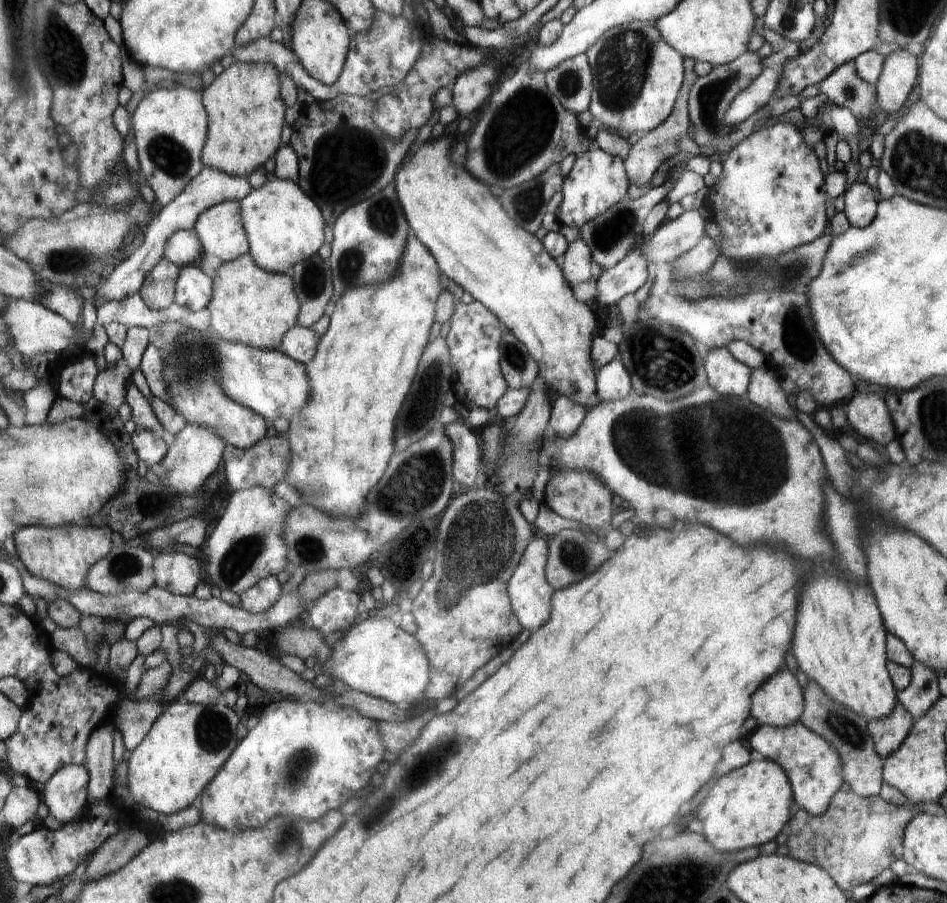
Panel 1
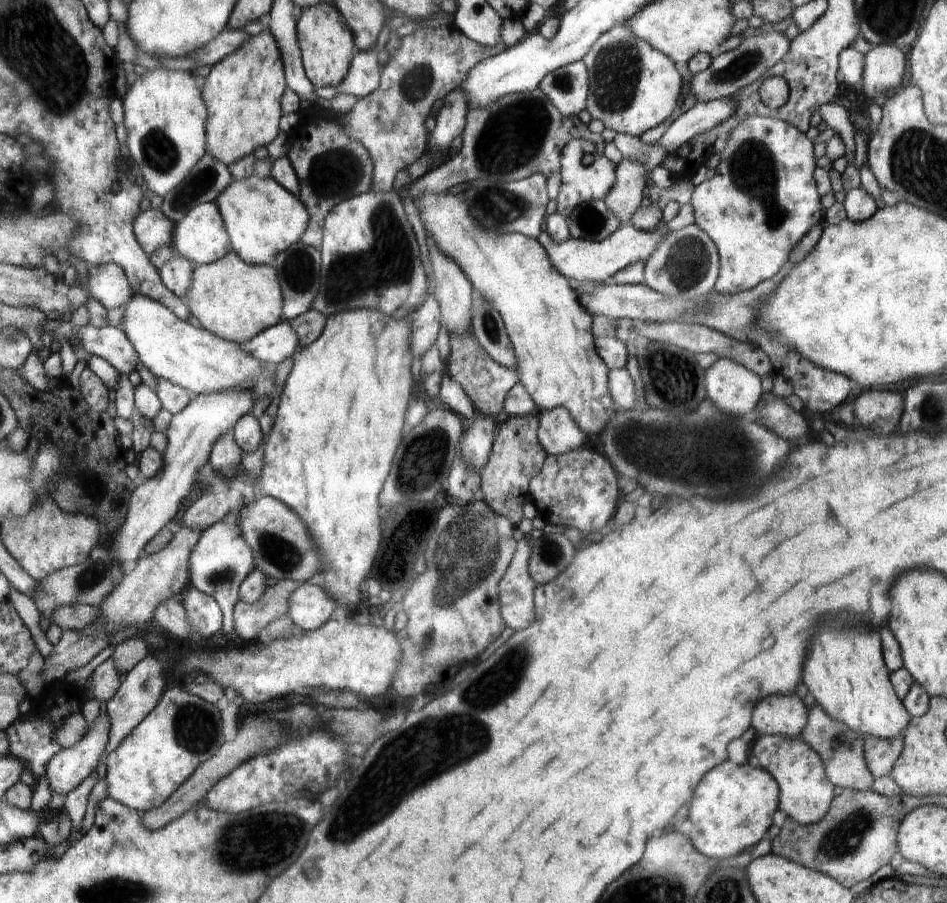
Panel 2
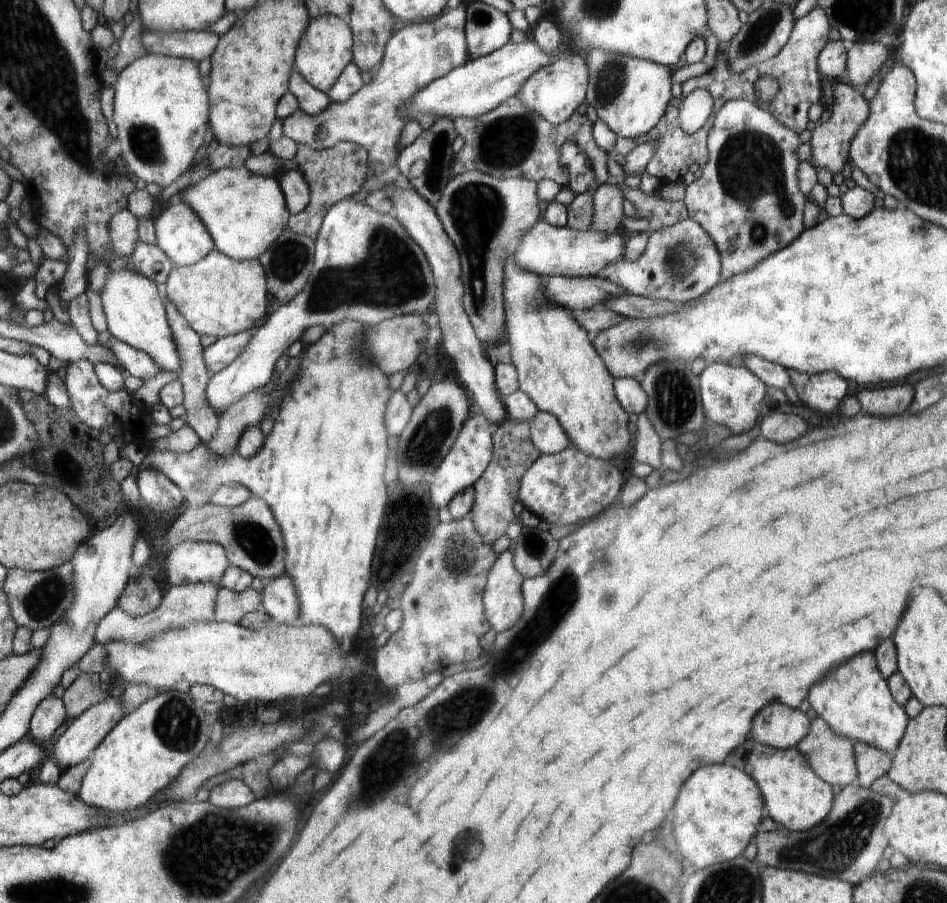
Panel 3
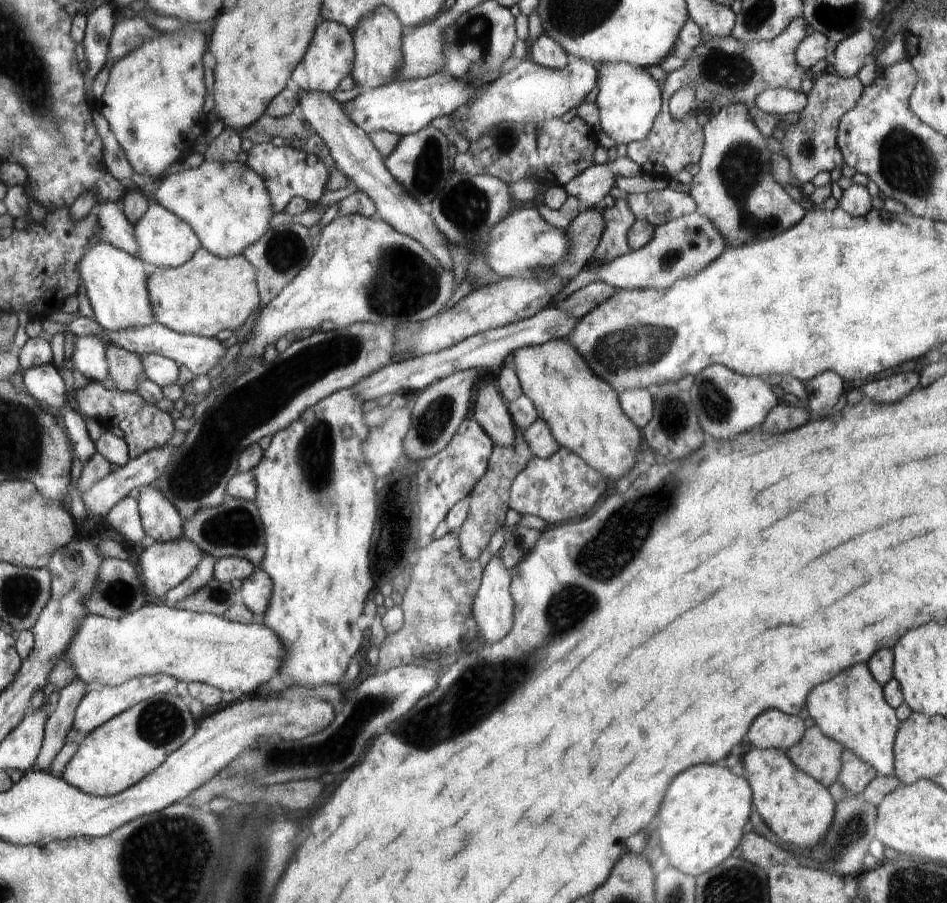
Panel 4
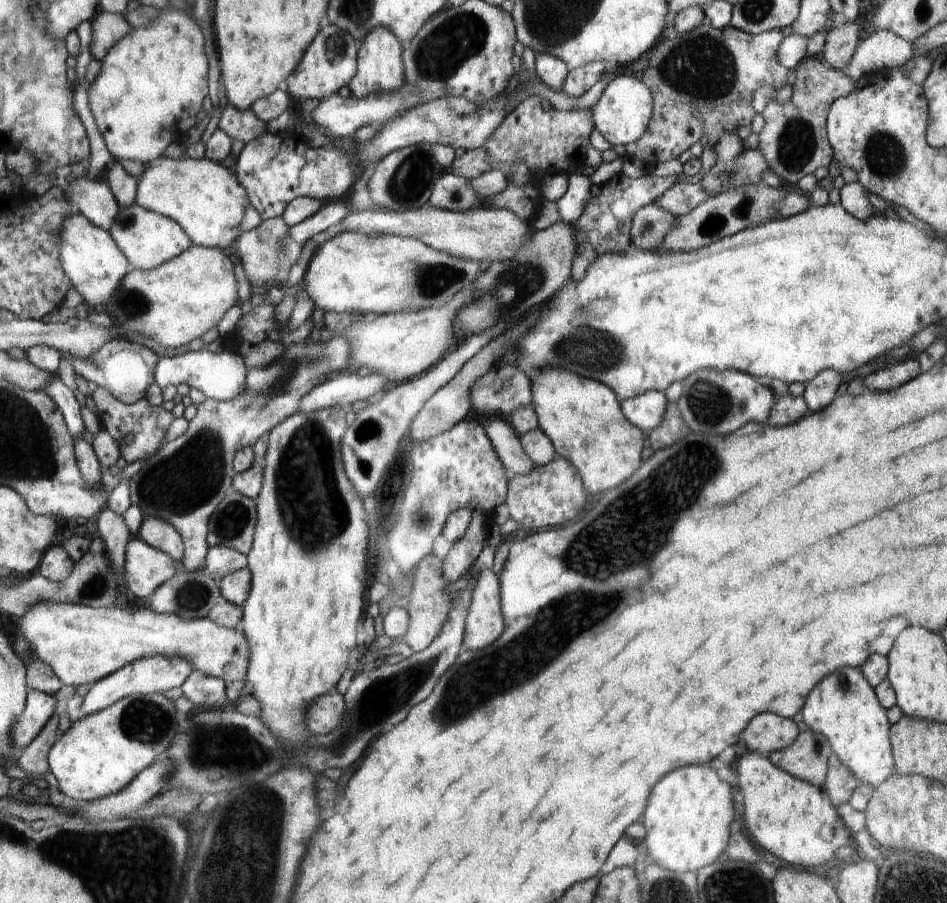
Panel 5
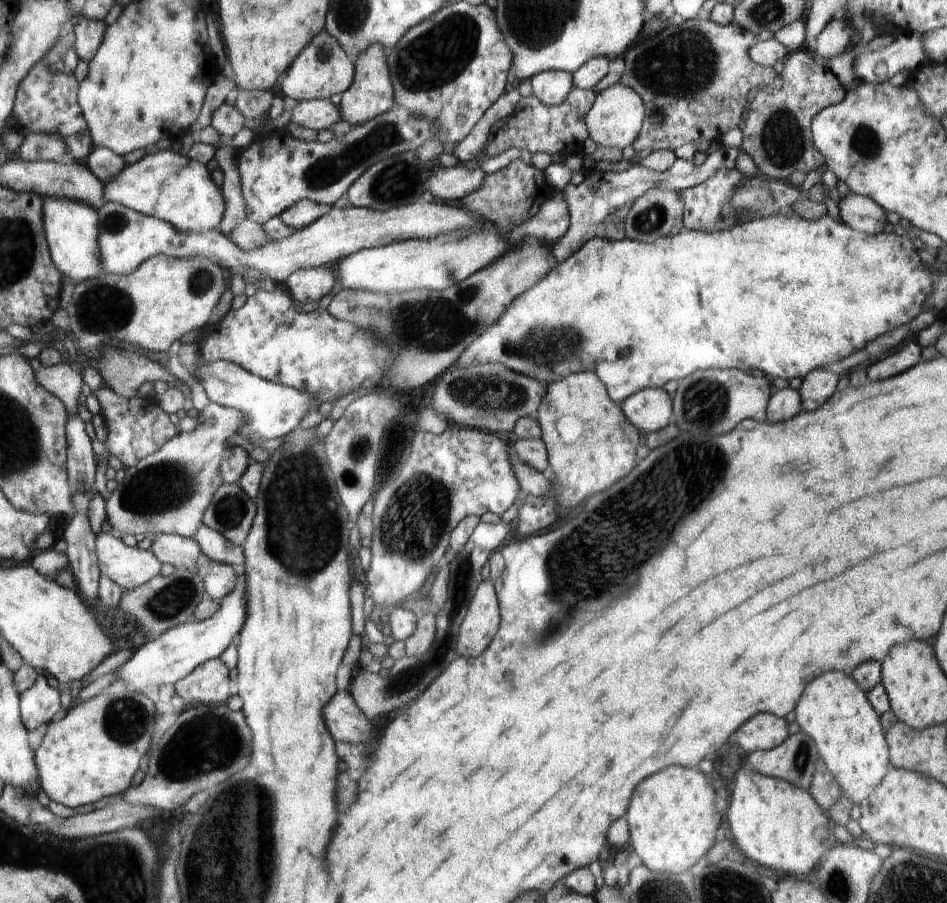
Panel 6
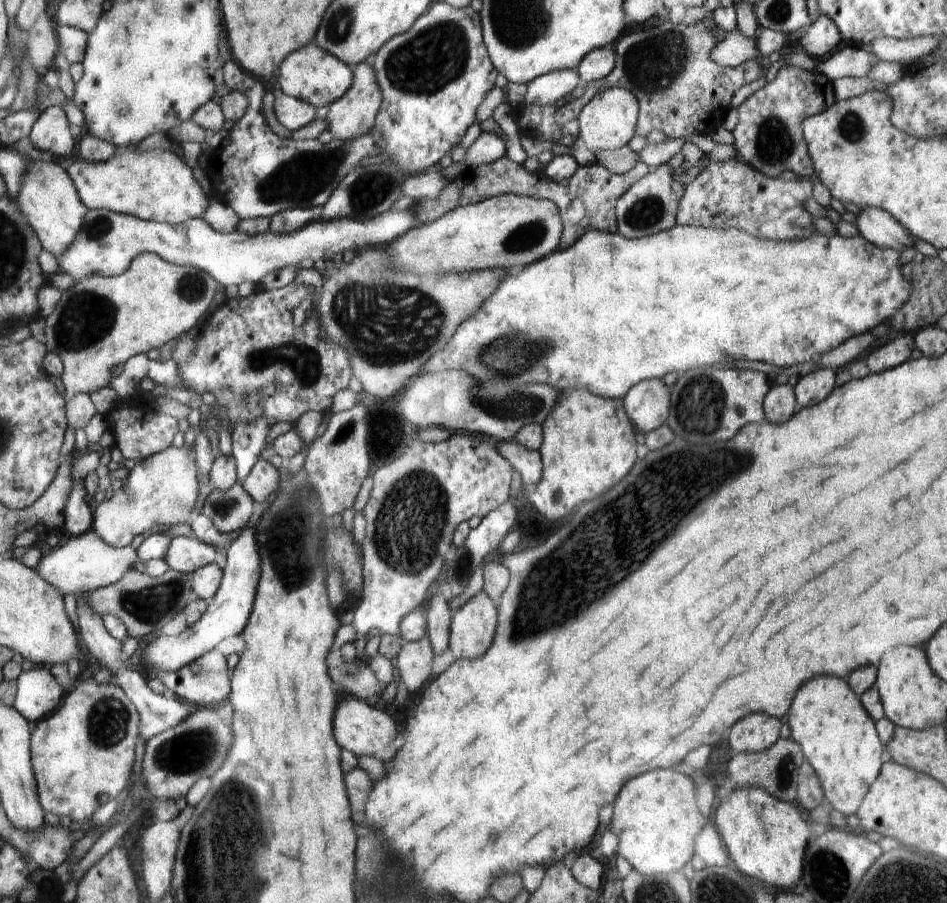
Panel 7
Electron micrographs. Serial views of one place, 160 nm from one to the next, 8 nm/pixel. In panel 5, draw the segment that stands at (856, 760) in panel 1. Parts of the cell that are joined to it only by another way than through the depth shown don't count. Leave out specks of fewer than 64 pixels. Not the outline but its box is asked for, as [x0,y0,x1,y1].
[767,729,831,787]

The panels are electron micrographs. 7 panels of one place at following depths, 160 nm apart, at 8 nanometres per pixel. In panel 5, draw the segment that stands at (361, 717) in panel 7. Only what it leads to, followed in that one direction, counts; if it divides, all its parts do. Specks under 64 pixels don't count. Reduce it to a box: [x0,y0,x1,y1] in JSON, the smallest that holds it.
[308,694,346,734]

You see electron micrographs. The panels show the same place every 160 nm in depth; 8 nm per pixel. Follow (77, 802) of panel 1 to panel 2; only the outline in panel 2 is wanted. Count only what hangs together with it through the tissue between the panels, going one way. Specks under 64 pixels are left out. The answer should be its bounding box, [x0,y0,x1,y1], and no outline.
[45,712,109,797]

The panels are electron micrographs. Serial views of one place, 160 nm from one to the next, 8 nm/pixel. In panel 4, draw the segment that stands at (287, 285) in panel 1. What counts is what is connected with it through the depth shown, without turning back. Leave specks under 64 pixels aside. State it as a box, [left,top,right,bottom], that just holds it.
[148,248,261,338]

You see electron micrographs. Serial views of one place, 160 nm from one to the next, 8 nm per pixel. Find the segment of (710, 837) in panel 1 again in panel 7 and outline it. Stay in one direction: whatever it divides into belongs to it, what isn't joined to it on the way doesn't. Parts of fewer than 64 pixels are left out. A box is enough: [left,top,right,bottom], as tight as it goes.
[611,770,707,876]

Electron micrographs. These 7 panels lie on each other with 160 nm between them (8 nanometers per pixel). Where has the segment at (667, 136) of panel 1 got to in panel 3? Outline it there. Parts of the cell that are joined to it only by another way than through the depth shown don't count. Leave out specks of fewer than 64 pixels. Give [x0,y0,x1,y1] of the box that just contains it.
[593,179,626,233]

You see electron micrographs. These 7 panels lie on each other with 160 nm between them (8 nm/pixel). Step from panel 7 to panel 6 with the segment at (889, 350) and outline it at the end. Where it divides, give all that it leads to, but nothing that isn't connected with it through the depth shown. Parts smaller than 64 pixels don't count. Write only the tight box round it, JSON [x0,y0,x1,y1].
[866,339,921,380]

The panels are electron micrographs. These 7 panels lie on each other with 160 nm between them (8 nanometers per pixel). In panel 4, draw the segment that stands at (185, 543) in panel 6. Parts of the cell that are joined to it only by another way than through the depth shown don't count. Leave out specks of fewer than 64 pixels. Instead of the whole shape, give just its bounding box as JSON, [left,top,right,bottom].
[137,485,184,543]

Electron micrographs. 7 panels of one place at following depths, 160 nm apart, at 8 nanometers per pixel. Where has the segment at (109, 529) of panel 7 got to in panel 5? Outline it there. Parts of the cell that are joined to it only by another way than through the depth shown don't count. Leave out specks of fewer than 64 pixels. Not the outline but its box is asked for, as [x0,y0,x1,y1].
[130,337,352,571]

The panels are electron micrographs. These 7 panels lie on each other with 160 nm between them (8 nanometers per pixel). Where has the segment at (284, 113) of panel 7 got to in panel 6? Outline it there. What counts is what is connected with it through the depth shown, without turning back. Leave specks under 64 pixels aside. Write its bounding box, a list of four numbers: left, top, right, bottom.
[291,99,343,132]

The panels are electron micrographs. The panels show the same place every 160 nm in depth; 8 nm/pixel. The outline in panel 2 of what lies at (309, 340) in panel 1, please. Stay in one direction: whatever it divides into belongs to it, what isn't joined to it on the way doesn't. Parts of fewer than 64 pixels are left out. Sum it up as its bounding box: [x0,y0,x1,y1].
[240,320,300,367]

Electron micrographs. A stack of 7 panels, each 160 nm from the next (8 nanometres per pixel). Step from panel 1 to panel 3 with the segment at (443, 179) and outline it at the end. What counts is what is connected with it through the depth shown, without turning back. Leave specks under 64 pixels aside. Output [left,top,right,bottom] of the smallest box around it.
[385,183,630,461]

